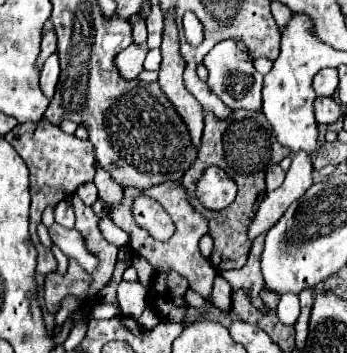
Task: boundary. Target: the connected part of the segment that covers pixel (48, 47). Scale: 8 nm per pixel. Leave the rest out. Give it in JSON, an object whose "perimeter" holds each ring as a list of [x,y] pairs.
{"perimeter":[[[50,30],[50,32],[46,32],[46,36],[42,38],[40,54],[38,54],[38,60],[36,60],[36,68],[42,70],[46,58],[48,58],[50,54],[54,54],[54,52],[56,52],[56,36],[54,36],[54,30]]]}

